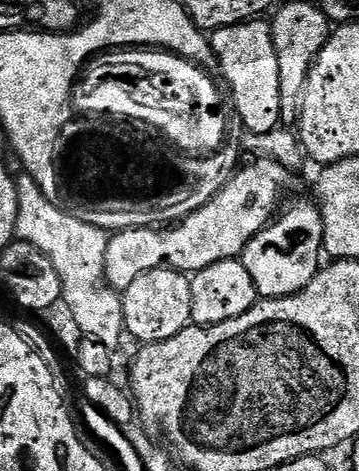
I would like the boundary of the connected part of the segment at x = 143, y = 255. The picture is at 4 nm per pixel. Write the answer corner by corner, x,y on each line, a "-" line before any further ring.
259,156
257,160
247,169
239,168
222,189
210,193
202,206
181,218
179,225
170,225
167,229
153,229
149,224
138,229
131,227
128,231
118,229
111,236
104,255
106,284
121,291
132,287
132,282
148,271
174,269
193,275
204,271
204,267
212,267
212,263
241,258
244,247
274,220
282,192
292,180
290,170
271,157

